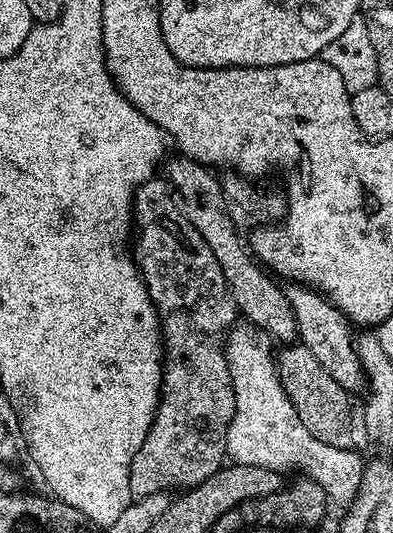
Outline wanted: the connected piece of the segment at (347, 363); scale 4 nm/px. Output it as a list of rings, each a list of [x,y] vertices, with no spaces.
[[[295,282],[289,283],[286,288],[288,301],[294,310],[294,318],[296,319],[296,333],[299,343],[306,346],[306,350],[310,350],[310,354],[314,354],[314,358],[318,358],[318,362],[322,362],[322,366],[326,366],[326,371],[330,374],[330,378],[334,378],[334,382],[338,382],[338,386],[342,386],[349,394],[356,394],[356,391],[363,389],[366,384],[364,367],[360,361],[360,356],[356,352],[356,340],[352,336],[353,329],[350,327],[350,321],[343,312],[339,312],[335,306],[328,301],[327,296],[320,295],[319,292]]]

